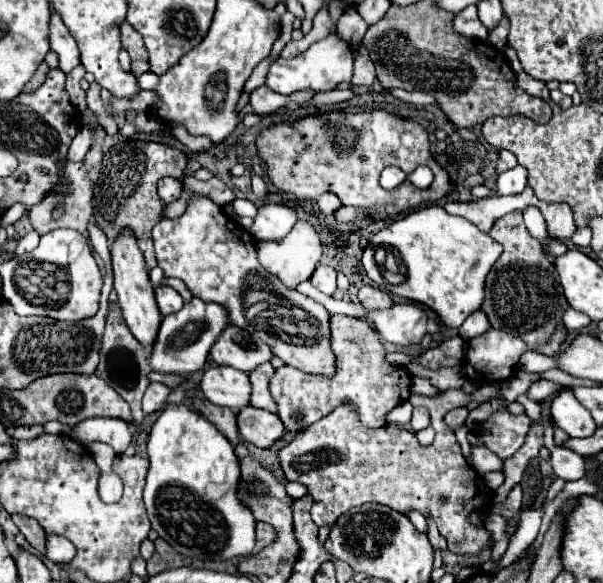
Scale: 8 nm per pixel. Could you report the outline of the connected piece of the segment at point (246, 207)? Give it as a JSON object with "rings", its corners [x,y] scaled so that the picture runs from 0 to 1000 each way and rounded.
{"rings":[[[393,340],[386,346],[386,357],[390,357],[393,370],[413,370],[413,374],[420,374],[420,367],[426,367],[426,353],[420,346],[406,343],[406,340]]]}

